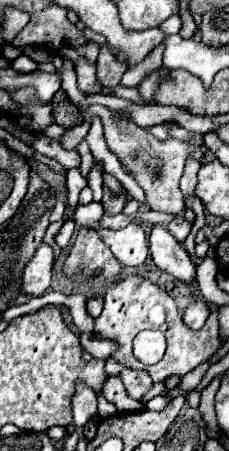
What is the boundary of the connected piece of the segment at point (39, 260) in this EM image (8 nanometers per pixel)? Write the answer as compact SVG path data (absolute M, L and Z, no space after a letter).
M40 244L40 248L34 252L32 260L26 264L24 274L22 274L20 288L24 294L42 296L50 288L52 262L54 262L52 248L46 244Z

